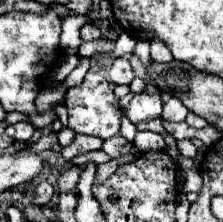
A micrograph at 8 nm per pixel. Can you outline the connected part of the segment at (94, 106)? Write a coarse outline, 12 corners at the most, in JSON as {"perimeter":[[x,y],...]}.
{"perimeter":[[88,71],[68,89],[68,127],[110,139],[122,105],[108,79]]}

